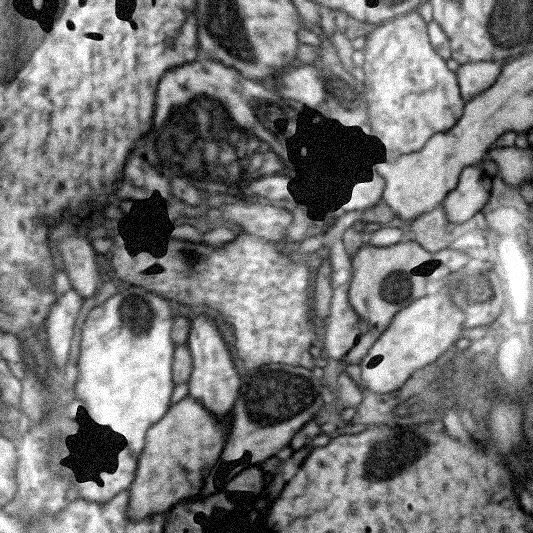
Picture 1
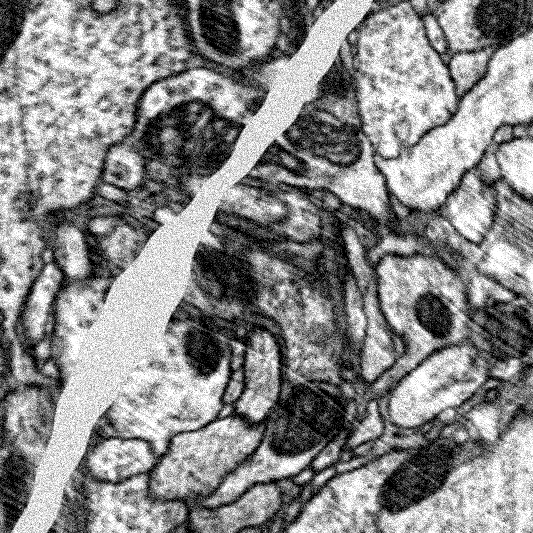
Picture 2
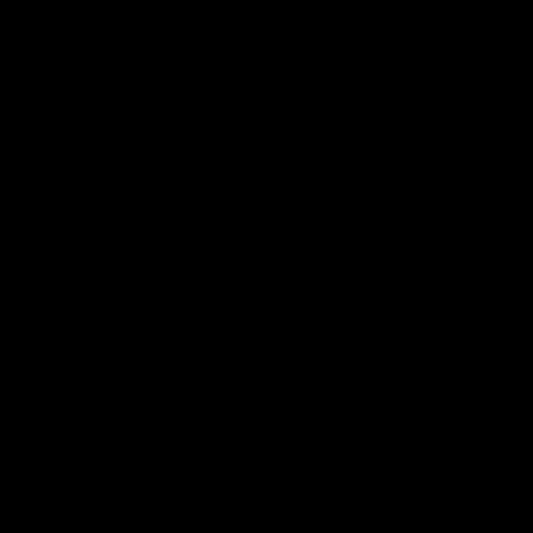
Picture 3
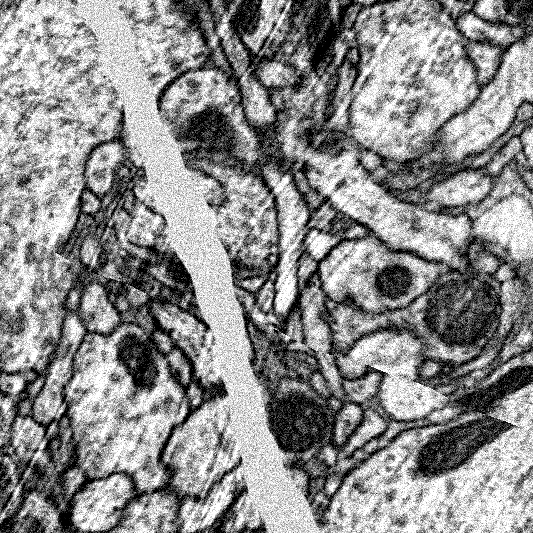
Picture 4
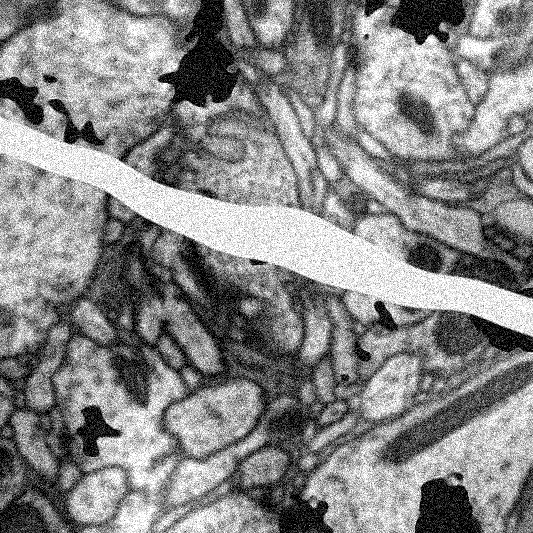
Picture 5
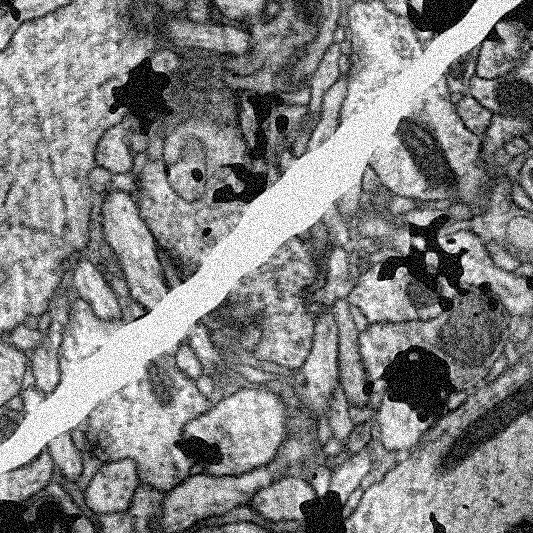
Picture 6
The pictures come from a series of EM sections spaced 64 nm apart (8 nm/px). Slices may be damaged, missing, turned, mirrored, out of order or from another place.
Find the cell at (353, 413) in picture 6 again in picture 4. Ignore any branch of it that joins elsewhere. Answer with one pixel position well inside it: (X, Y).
(356, 390)

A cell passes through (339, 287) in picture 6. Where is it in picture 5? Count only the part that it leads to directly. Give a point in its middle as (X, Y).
(338, 218)

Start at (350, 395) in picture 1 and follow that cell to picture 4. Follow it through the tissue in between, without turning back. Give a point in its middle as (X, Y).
(374, 426)

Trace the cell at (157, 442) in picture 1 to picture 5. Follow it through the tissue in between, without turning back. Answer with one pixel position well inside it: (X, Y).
(221, 415)

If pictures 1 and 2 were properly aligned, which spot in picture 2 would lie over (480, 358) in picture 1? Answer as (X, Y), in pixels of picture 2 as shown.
(508, 400)

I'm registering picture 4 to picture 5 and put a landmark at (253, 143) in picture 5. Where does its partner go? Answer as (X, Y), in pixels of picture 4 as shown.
(229, 179)

